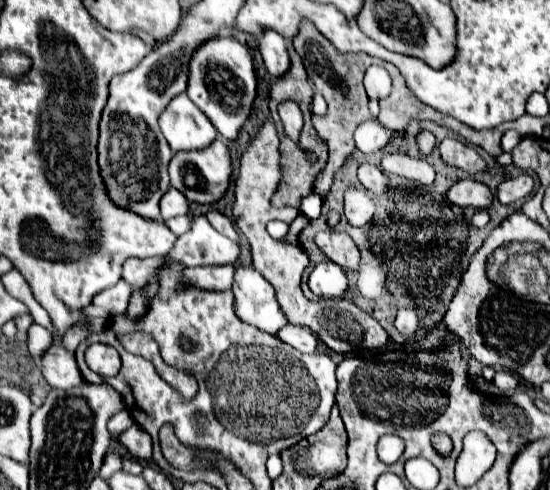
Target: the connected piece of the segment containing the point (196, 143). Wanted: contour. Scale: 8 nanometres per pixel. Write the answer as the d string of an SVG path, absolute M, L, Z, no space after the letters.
M186 94L176 96L160 114L160 128L174 152L204 150L218 134Z

